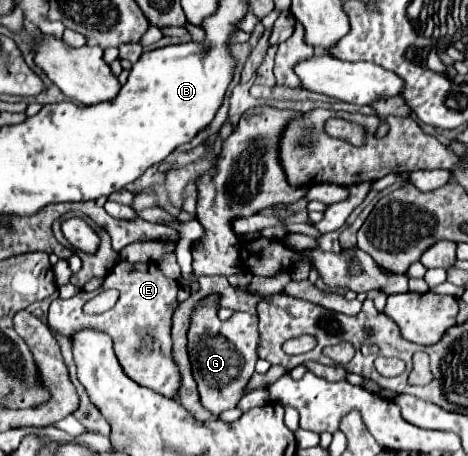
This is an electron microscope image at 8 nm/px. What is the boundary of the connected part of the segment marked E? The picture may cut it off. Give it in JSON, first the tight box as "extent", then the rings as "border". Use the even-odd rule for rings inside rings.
{"extent":[48,260,180,398],"border":[[[124,260],[110,270],[100,289],[92,292],[81,290],[80,294],[72,298],[52,300],[48,310],[48,326],[54,334],[61,334],[67,338],[71,338],[80,330],[100,330],[108,334],[114,340],[114,352],[120,366],[134,382],[148,386],[160,392],[162,396],[174,398],[180,376],[176,364],[170,358],[170,316],[178,306],[178,288],[178,282],[166,278],[156,266],[156,262],[130,264]],[[106,288],[116,288],[120,292],[116,306],[104,314],[84,314],[82,304]]]}

